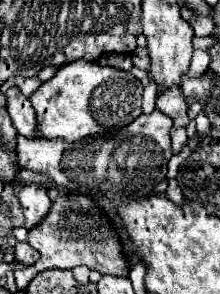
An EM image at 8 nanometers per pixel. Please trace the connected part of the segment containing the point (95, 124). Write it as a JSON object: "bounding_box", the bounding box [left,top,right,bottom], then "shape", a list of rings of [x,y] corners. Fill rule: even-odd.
{"bounding_box":[30,60,142,142],"shape":[[[88,60],[62,64],[56,74],[30,96],[38,118],[38,134],[76,142],[84,136],[120,130],[142,114],[142,88],[140,80],[118,68]]]}

